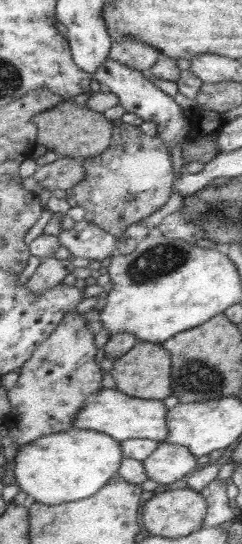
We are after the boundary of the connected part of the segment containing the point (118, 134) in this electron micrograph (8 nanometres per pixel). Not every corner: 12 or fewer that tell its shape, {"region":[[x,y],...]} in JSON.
{"region":[[140,127],[81,159],[69,191],[118,238],[168,201],[170,147]]}

